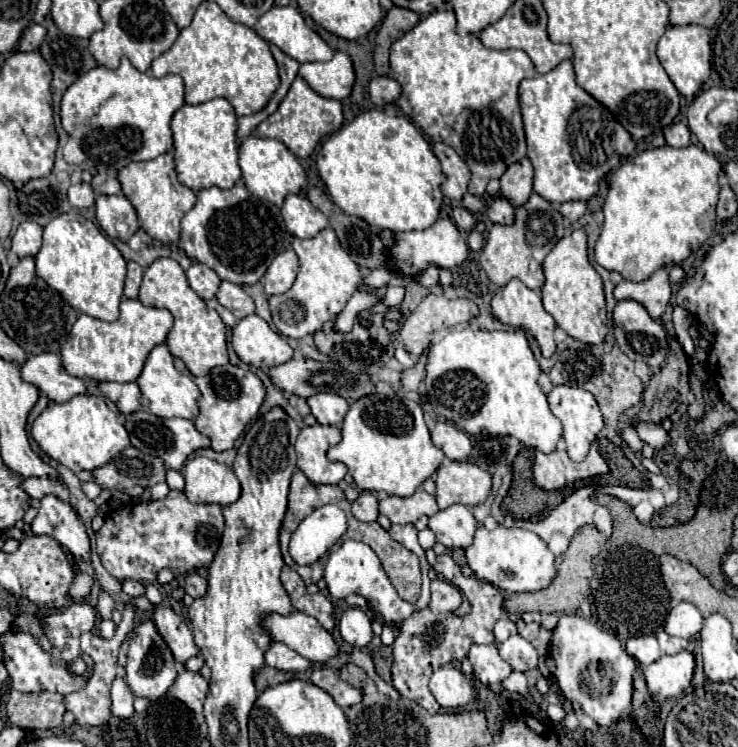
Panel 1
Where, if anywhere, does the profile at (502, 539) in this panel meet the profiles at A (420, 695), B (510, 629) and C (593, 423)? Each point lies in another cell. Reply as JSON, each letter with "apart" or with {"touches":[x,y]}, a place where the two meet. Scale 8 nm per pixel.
{"A":{"touches":[496,587]},"B":"apart","C":"apart"}

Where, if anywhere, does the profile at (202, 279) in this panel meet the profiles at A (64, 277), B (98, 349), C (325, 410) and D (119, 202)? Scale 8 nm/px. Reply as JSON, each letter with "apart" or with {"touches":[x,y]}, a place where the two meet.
{"A":"apart","B":"apart","C":"apart","D":"apart"}

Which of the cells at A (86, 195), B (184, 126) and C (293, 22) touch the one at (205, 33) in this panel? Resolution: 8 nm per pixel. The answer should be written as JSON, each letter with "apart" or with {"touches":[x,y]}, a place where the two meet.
{"A":"apart","B":{"touches":[216,98]},"C":{"touches":[260,36]}}

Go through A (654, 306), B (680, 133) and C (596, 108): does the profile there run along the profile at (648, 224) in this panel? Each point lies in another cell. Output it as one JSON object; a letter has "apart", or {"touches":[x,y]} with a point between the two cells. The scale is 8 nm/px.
{"A":{"touches":[646,278]},"B":{"touches":[676,146]},"C":{"touches":[621,163]}}

